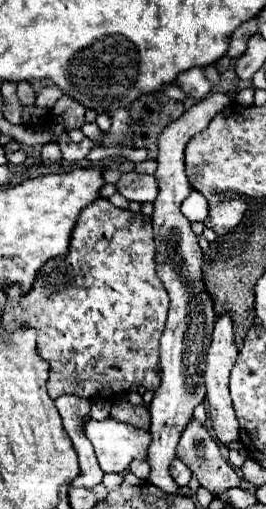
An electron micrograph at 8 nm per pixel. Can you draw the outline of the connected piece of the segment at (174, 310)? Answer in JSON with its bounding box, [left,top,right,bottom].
[147,93,231,493]

